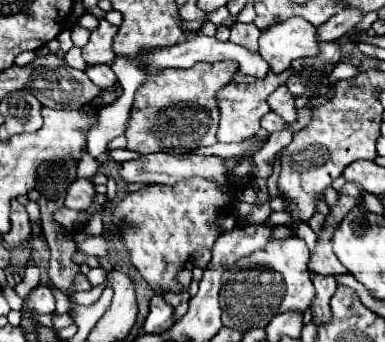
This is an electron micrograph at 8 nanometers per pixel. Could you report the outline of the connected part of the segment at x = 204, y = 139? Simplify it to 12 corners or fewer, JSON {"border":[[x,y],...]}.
{"border":[[235,62],[163,68],[135,92],[137,154],[217,142]]}

